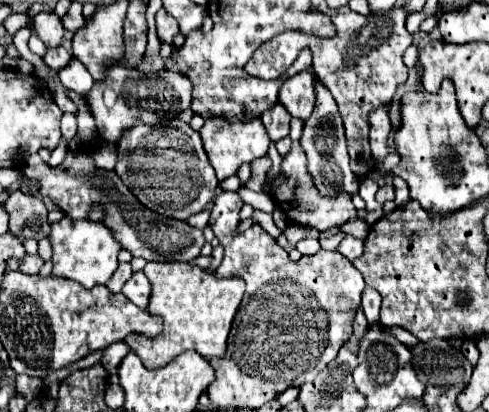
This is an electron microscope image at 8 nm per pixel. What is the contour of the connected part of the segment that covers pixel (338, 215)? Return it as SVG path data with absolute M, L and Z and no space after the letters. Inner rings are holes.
M294 144L292 150L282 156L282 164L280 164L280 172L278 176L270 182L270 194L276 198L278 204L284 204L284 196L292 196L290 204L292 204L292 212L284 210L284 214L288 216L288 220L292 224L304 226L304 228L316 228L316 230L328 230L332 226L342 226L344 222L348 222L348 218L356 218L356 208L350 200L350 196L344 190L338 190L334 196L322 196L320 190L316 190L312 176L308 174L308 160L306 154L302 150L300 144Z

